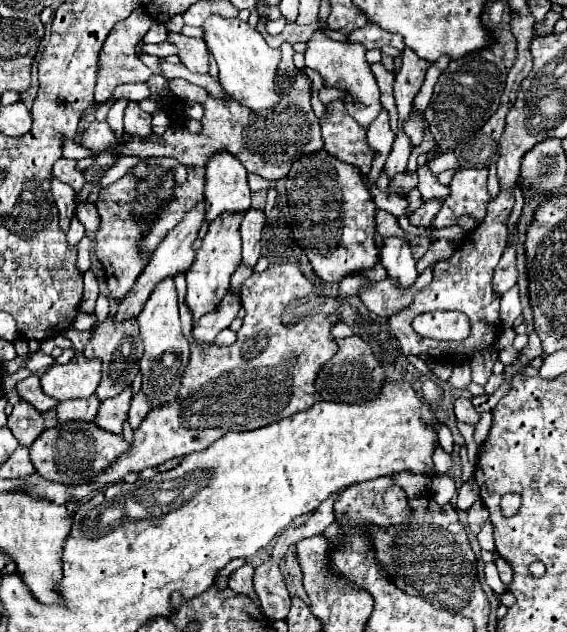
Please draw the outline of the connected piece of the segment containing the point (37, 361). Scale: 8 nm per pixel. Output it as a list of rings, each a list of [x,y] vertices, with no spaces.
[[[35,352],[35,354],[31,354],[31,360],[29,360],[27,368],[29,368],[31,372],[37,372],[37,370],[41,370],[41,368],[49,368],[53,362],[55,362],[53,356],[47,356],[47,354],[43,354],[43,352]]]

